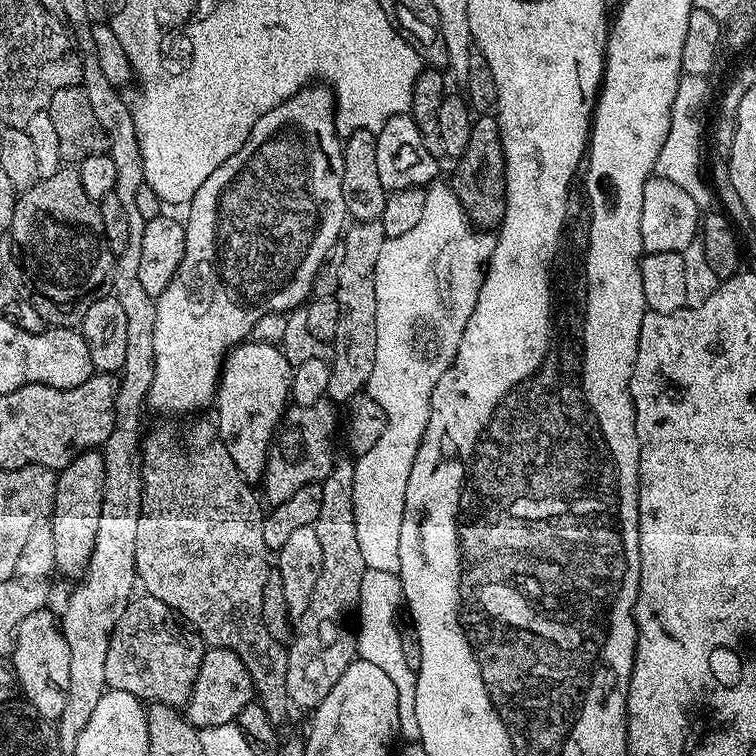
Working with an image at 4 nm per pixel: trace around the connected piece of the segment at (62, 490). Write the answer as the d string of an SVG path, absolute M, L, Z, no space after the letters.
M89 450L75 456L66 467L59 469L56 477L56 493L50 523L54 534L54 562L59 575L79 581L88 569L90 556L94 554L94 534L98 534L98 518L102 514L104 493L104 457L99 451Z

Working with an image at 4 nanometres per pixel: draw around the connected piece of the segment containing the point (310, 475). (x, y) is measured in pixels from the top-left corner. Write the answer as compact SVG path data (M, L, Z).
M325 398L314 402L314 406L292 404L285 411L272 445L268 447L268 461L264 467L262 496L267 503L269 500L269 505L286 502L286 498L302 490L302 486L319 484L330 474L334 463L332 435L336 432L336 408L333 401Z

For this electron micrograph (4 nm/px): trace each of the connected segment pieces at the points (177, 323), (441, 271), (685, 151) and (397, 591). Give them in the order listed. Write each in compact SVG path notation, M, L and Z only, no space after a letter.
M305 86L299 92L286 98L274 110L266 110L258 122L254 122L254 130L250 130L250 138L226 162L198 186L198 194L187 205L188 220L184 224L184 253L182 262L170 278L170 286L155 297L156 317L154 318L154 380L150 382L147 407L156 412L196 412L213 403L220 374L225 366L226 357L237 344L245 343L251 337L254 322L262 314L271 312L289 313L299 308L312 296L314 274L318 274L318 266L326 258L326 254L341 239L345 231L346 202L342 202L342 166L344 165L344 146L342 136L336 133L336 108L332 105L334 93L328 86Z
M450 186L436 187L427 189L426 207L422 210L422 218L418 218L418 226L406 230L401 236L385 239L374 270L378 350L374 354L374 374L370 374L366 392L387 410L393 421L427 421L432 407L432 391L458 354L462 330L466 330L466 322L470 322L470 314L474 314L474 302L478 302L478 290L482 290L484 270L496 245L495 235L485 234L469 222L464 204L458 202Z
M681 75L678 94L674 94L672 103L672 125L670 134L660 151L660 157L656 160L656 168L659 175L664 176L670 182L682 186L686 194L690 194L696 204L707 206L714 200L714 192L709 181L700 177L700 147L706 144L706 128L704 132L704 119L707 118L706 101L712 94L709 81L702 76Z
M369 568L364 573L358 623L355 625L356 654L359 659L380 667L389 676L390 682L394 682L394 690L398 690L399 735L405 741L416 742L420 739L418 710L416 709L417 669L412 668L410 662L406 662L406 654L402 654L402 638L398 634L396 625L403 599L404 588L400 585L400 577L397 573L373 568Z

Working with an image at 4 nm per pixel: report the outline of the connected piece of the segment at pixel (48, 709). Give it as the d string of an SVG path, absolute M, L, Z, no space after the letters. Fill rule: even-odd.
M41 610L30 614L26 622L18 628L18 638L10 657L10 667L16 674L16 683L23 699L31 704L38 714L45 716L49 722L59 721L60 715L66 710L66 694L70 690L70 646L66 646L64 632L60 629L57 613Z

